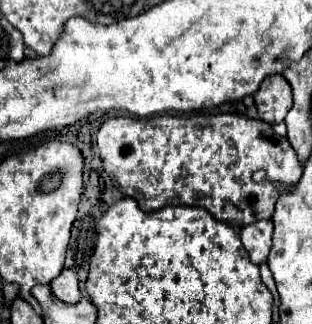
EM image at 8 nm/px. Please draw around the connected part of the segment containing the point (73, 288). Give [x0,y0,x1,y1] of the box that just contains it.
[50,269,80,303]

